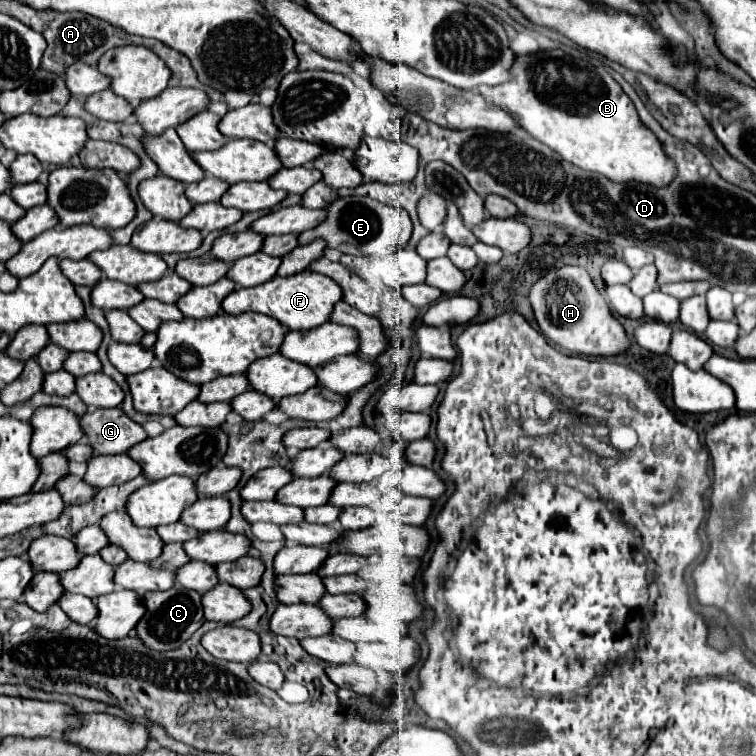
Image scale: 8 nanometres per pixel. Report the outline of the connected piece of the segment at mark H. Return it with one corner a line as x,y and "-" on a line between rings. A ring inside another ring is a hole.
566,265
544,275
530,287
530,303
542,333
570,353
612,357
628,347
622,325
612,317
606,299
598,293
584,267

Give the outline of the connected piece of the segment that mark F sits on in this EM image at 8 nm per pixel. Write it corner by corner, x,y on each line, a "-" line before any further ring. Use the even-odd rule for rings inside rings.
302,271
290,277
274,277
268,283
250,287
250,289
234,289
224,301
222,309
226,313
244,313
244,311
258,311
264,313
276,321
280,321
288,329
304,331
314,329
328,321
334,305
342,299
342,289
336,281
332,281
326,275
314,273
314,271

